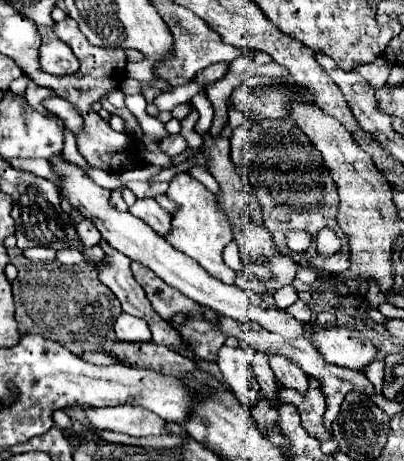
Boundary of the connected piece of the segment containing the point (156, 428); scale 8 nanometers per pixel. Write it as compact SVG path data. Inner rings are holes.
M110 406L110 408L84 408L88 422L100 430L122 432L128 436L166 434L166 422L152 412L136 406Z

